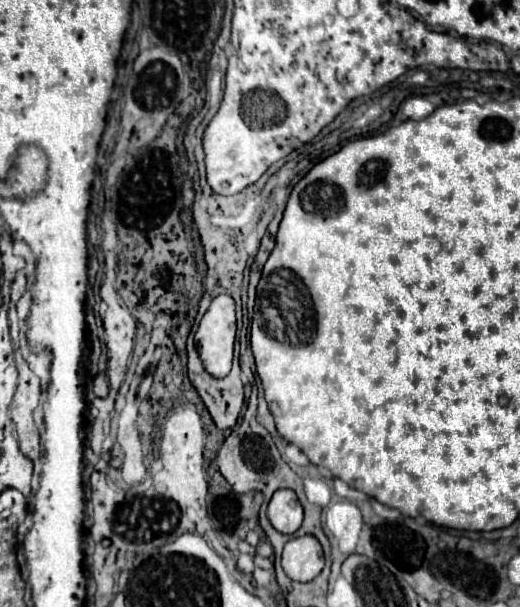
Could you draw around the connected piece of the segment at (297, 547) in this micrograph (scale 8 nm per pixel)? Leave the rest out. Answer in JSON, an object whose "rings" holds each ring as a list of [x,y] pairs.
{"rings":[[[314,535],[294,537],[284,545],[282,567],[294,581],[312,581],[324,567],[324,551]]]}

